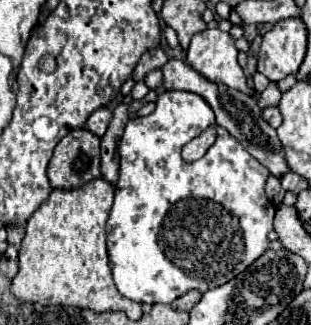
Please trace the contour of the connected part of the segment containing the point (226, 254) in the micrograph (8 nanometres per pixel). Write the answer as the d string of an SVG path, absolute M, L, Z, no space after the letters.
M166 91L158 97L158 105L156 105L156 111L146 115L146 117L136 117L136 119L130 119L124 127L124 135L120 139L120 145L118 145L118 153L120 153L120 177L118 177L118 183L116 183L116 195L114 195L114 205L110 209L110 215L108 215L108 223L106 223L106 233L108 233L108 257L110 257L110 265L114 265L114 283L118 287L118 291L136 301L136 303L172 303L174 299L182 297L184 293L188 293L190 289L198 289L198 291L208 291L208 289L214 289L214 287L220 287L224 283L228 283L230 279L234 279L238 273L242 273L250 263L254 263L270 245L268 241L268 233L272 231L272 219L274 219L274 205L268 201L266 193L264 193L264 183L268 179L268 169L258 163L224 127L216 127L216 143L206 151L206 155L200 159L200 161L192 161L192 163L186 163L182 159L182 147L192 141L194 137L198 137L206 127L214 125L216 119L214 119L214 111L210 109L210 105L200 97L200 95L194 95L190 91Z

